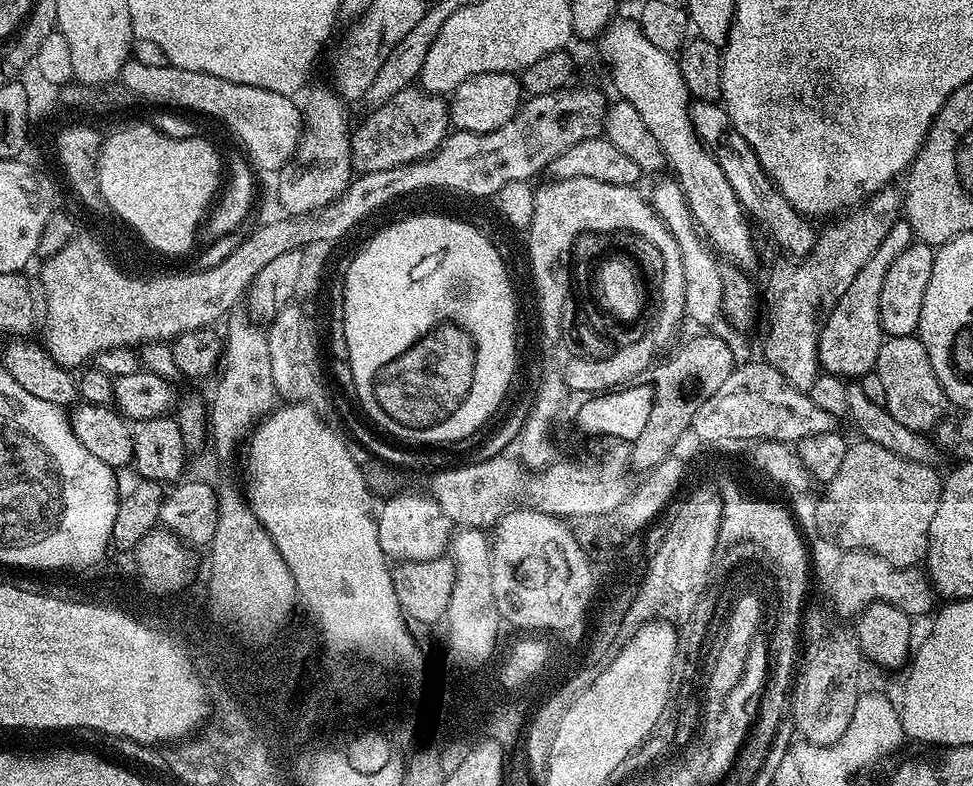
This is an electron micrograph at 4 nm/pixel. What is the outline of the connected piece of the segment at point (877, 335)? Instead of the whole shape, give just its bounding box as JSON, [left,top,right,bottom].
[818,218,914,378]

